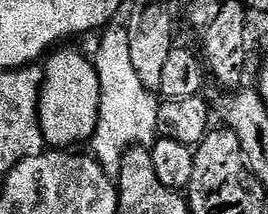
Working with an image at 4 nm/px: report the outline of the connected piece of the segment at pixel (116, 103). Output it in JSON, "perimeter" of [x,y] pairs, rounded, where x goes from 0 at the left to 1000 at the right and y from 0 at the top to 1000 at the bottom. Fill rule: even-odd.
{"perimeter":[[[403,121],[377,159],[362,257],[347,266],[369,350],[369,575],[332,664],[343,729],[388,780],[407,822],[448,808],[455,724],[485,692],[556,687],[582,659],[590,617],[590,449],[534,407],[489,280],[485,164],[463,126]]]}

